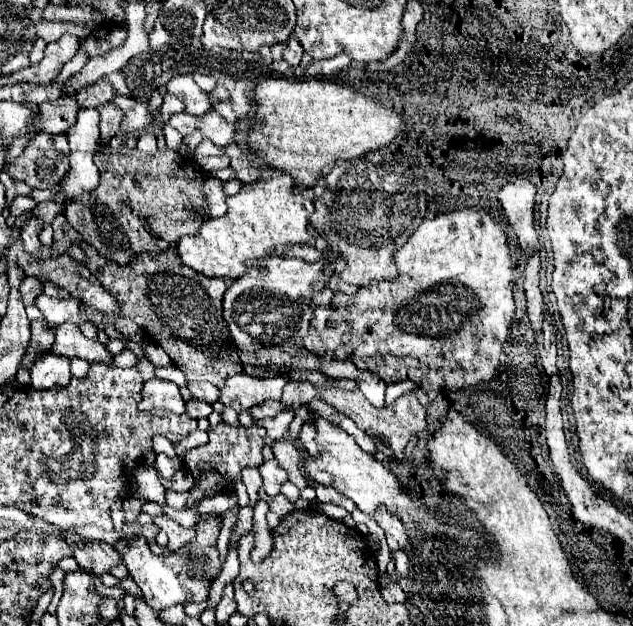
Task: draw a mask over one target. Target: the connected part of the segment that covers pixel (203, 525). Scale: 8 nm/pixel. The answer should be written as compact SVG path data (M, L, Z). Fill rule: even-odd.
M197 514L199 520L195 524L197 536L191 546L185 546L183 550L175 550L167 556L155 556L145 538L139 536L127 544L123 562L129 568L129 574L137 582L137 586L143 592L145 602L153 610L163 610L175 604L183 604L187 600L191 602L205 602L211 582L217 578L217 572L221 572L221 560L217 552L217 536L221 528L221 514Z

